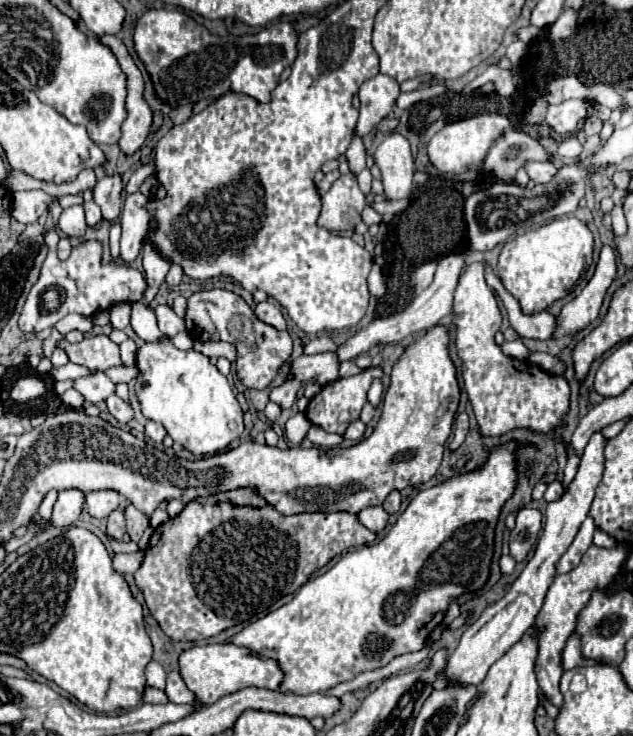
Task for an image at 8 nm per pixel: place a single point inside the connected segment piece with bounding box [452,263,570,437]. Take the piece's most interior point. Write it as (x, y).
(506, 393)

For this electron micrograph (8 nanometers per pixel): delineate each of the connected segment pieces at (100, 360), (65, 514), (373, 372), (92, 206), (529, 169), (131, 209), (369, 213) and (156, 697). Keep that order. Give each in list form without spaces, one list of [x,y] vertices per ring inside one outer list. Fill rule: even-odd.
[[[96,335],[96,337],[86,337],[84,341],[72,345],[68,341],[60,341],[58,347],[62,347],[72,363],[80,363],[88,369],[104,371],[114,365],[124,365],[120,359],[120,347],[110,341],[106,335]]]
[[[70,489],[70,491],[60,491],[58,501],[54,503],[54,511],[50,517],[52,527],[68,527],[78,521],[80,513],[84,507],[84,493]]]
[[[366,367],[364,371],[360,371],[354,377],[344,377],[344,379],[336,379],[328,385],[322,387],[322,391],[310,401],[308,409],[306,409],[306,417],[316,423],[318,427],[322,427],[328,433],[344,433],[346,427],[356,421],[360,417],[360,411],[366,403],[366,393],[372,385],[372,381],[380,375],[380,371],[376,367]]]
[[[94,201],[90,203],[84,203],[84,211],[86,211],[86,223],[88,225],[96,225],[98,221],[102,221],[102,215],[100,215],[100,209]]]
[[[528,163],[526,165],[526,173],[530,175],[530,179],[534,183],[550,183],[550,177],[554,177],[554,173],[558,173],[558,169],[554,167],[554,163]]]
[[[139,191],[126,197],[120,223],[122,223],[122,239],[120,239],[120,259],[124,263],[132,263],[140,251],[142,241],[148,229],[148,211],[145,208],[146,197]]]
[[[368,193],[368,195],[366,195],[366,207],[364,207],[364,211],[362,211],[362,221],[364,221],[366,225],[372,225],[372,223],[380,223],[380,221],[382,221],[382,215],[374,211],[372,203],[374,203],[374,195]]]
[[[146,687],[144,703],[168,703],[168,697],[166,697],[166,693],[164,693],[164,691],[160,691],[160,689]]]

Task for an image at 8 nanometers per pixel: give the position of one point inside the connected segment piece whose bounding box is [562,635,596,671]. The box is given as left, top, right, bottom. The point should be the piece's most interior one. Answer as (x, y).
(571, 658)

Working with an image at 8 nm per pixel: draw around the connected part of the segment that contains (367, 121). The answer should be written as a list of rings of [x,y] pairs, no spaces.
[[[378,73],[376,77],[368,79],[360,87],[360,117],[356,123],[356,135],[366,137],[374,131],[374,127],[392,111],[396,99],[400,95],[400,85],[388,77]]]

